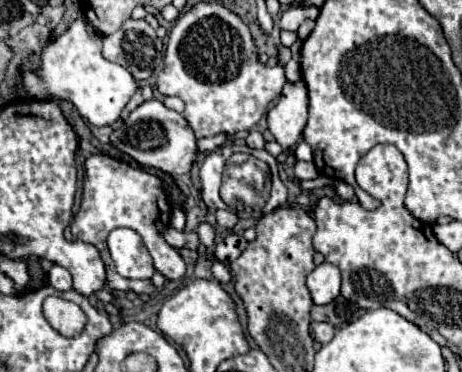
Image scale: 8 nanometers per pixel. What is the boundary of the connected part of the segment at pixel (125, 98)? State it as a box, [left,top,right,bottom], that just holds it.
[20,17,138,127]

